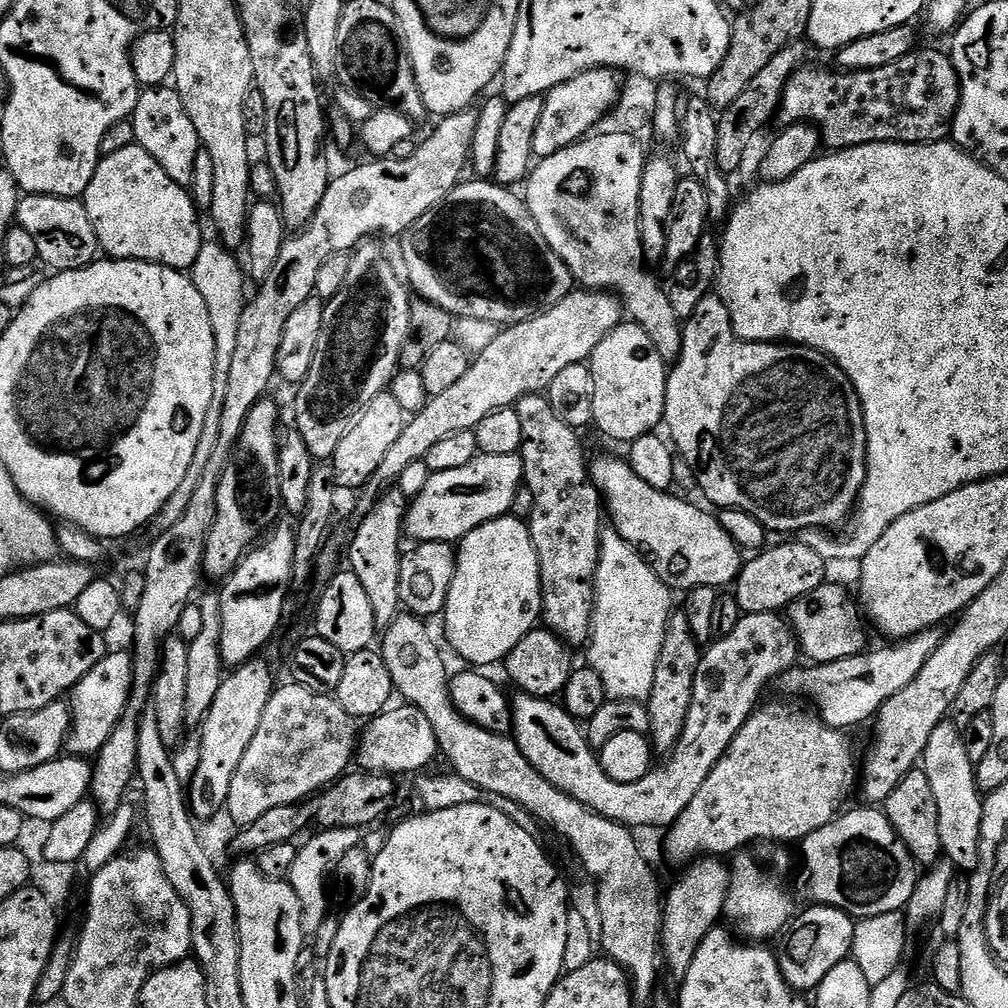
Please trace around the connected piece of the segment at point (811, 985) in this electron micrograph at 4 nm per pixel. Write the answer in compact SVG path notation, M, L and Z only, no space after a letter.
M824 904L808 907L812 908L806 909L801 916L800 913L793 915L788 921L779 937L780 948L775 949L784 980L800 994L811 993L834 966L851 957L854 930L857 926L857 921L853 917L837 908L827 908Z

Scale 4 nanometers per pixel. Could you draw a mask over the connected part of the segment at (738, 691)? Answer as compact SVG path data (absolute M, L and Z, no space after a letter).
M753 612L741 615L740 621L734 630L725 637L717 639L715 642L707 645L706 651L700 657L700 665L698 666L698 674L694 678L694 694L690 698L690 712L686 714L686 726L682 726L682 734L678 738L678 742L673 746L671 752L663 757L664 764L657 763L652 771L646 774L646 778L638 778L638 782L614 782L614 778L610 778L610 774L606 774L606 770L602 770L600 765L600 757L597 749L593 748L588 742L585 729L568 713L555 699L545 698L542 696L531 696L529 692L520 692L511 697L512 701L512 730L511 737L522 750L522 754L526 754L526 758L530 762L530 766L534 766L538 770L538 774L542 774L542 778L546 778L546 782L550 782L554 786L558 786L558 790L562 790L566 794L570 794L570 798L576 799L584 807L588 807L592 811L604 816L604 818L612 819L616 823L624 824L629 829L638 826L656 826L662 829L669 829L673 822L682 814L682 810L686 810L686 806L690 806L690 802L694 802L694 794L698 794L698 790L702 790L702 782L706 782L706 778L710 778L710 770L714 770L714 766L718 766L718 762L726 754L728 743L738 734L738 730L742 730L742 726L748 721L749 716L757 711L758 705L761 703L760 695L764 692L764 687L768 683L775 681L784 675L789 668L793 667L798 660L798 645L796 636L792 633L792 626L787 619L779 612L763 612L762 614L754 614Z

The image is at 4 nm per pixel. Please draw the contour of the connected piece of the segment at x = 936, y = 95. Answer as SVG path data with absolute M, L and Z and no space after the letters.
M922 48L898 58L898 62L890 62L890 66L878 66L878 70L831 72L828 68L799 68L788 79L780 98L779 123L815 124L823 147L833 152L867 144L947 141L960 101L960 79L947 51Z

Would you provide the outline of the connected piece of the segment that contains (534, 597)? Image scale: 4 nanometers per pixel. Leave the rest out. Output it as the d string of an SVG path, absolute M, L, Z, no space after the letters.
M511 514L499 516L497 520L486 522L482 526L478 526L459 541L458 551L456 554L456 577L450 586L450 594L448 601L442 613L442 621L444 620L444 632L448 635L448 640L452 643L452 648L464 660L469 660L469 665L484 666L480 664L496 664L503 661L510 654L510 650L514 650L514 646L518 646L518 642L522 642L522 638L526 638L526 634L537 627L538 621L541 619L542 609L540 607L540 567L538 566L538 554L534 550L534 542L528 533L528 525L523 519L517 518Z

